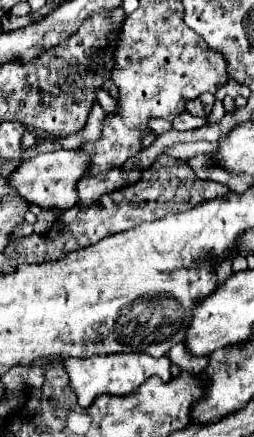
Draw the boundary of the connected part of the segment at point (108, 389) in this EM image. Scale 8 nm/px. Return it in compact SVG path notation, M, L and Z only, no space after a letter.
M116 353L116 355L96 355L88 359L66 359L66 373L70 377L70 387L78 395L78 403L82 407L88 407L94 397L108 393L108 395L130 395L134 393L146 379L160 377L162 381L170 381L170 357L150 357L146 353Z

